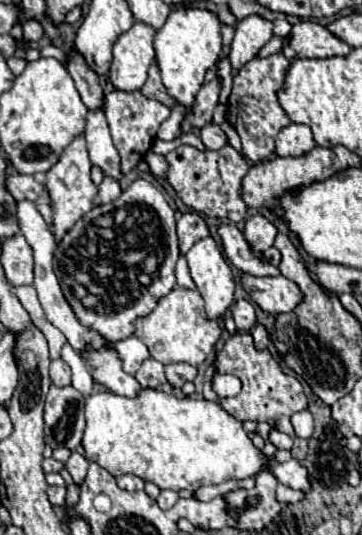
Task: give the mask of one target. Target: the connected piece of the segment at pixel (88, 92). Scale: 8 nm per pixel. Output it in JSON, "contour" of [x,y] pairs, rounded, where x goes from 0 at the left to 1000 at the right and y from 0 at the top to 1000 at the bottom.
{"contour":[[[221,101],[193,105],[193,112],[182,120],[182,131],[193,135],[199,150],[210,153],[210,168],[221,172],[221,183],[227,183],[232,198],[243,206],[276,206],[287,176],[282,176],[282,164],[276,164],[265,135],[254,135],[243,127],[243,120],[232,116],[232,108]]]}

